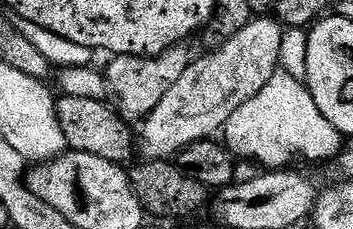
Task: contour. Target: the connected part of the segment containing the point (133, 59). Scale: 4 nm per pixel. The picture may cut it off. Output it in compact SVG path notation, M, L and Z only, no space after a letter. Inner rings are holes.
M186 43L175 44L159 56L111 56L105 67L105 79L110 99L120 116L128 122L142 121L169 94L169 89L189 70L193 53Z

